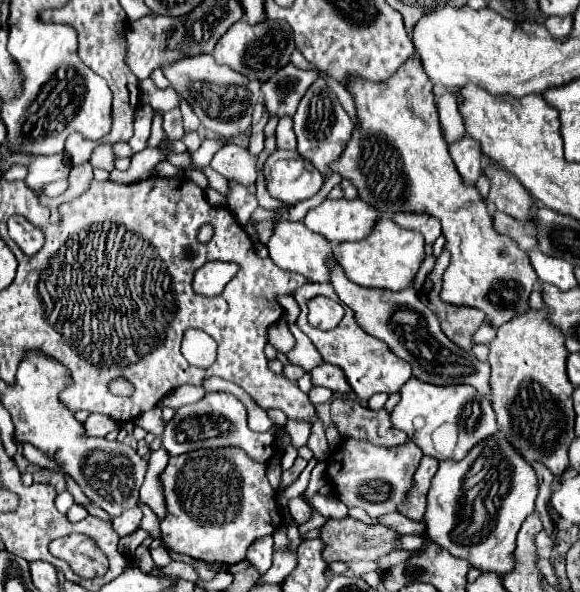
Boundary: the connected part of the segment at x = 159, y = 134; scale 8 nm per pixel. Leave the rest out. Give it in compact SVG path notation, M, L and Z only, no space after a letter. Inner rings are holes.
M154 110L154 118L152 118L152 132L150 132L150 138L148 138L148 146L158 146L160 142L168 140L164 128L162 128L162 112Z

